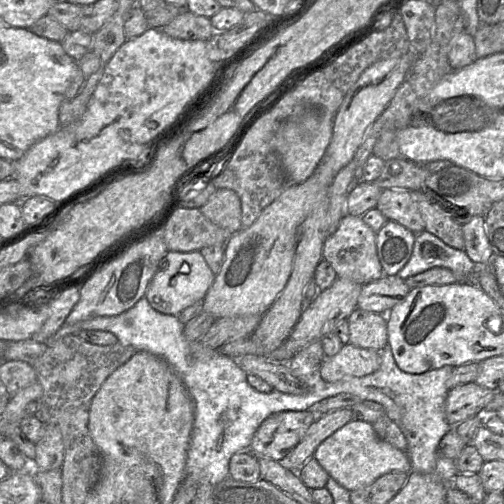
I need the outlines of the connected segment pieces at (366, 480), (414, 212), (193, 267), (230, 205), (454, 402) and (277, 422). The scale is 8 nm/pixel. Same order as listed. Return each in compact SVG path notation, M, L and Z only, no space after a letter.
M351 420L337 428L318 445L313 457L330 477L350 492L364 488L390 472L411 472L407 453L380 439L373 424L364 420Z
M383 190L375 208L388 220L398 222L416 234L425 230L425 222L410 190Z
M167 251L148 284L144 297L156 311L177 316L182 310L203 300L213 284L215 274L199 251Z
M217 189L199 210L231 236L241 230L241 201L233 190Z
M469 382L451 389L445 403L448 423L455 427L460 422L482 416L497 390L484 388L476 382Z
M311 410L275 412L261 423L249 449L254 454L281 461L315 420L316 414Z

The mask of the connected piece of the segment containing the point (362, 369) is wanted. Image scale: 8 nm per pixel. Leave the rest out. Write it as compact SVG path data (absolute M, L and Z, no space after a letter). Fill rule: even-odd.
M348 342L336 355L324 359L320 375L328 382L336 382L369 375L377 371L380 364L381 358L376 350L360 348Z

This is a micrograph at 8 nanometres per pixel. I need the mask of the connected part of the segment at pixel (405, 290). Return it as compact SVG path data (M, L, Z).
M383 275L375 281L362 285L357 307L387 314L408 295L410 290L410 286L398 275Z

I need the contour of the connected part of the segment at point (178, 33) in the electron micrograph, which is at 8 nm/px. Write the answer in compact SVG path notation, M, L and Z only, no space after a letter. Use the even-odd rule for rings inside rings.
M186 10L176 16L161 30L171 38L181 40L206 40L215 33L210 18Z

